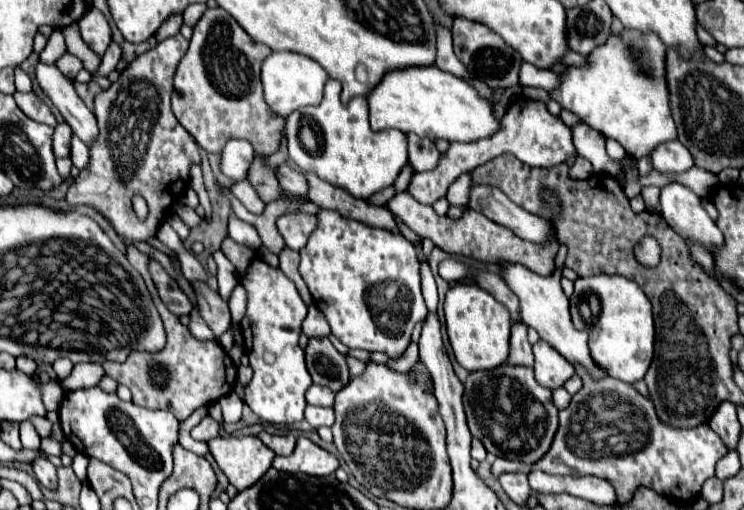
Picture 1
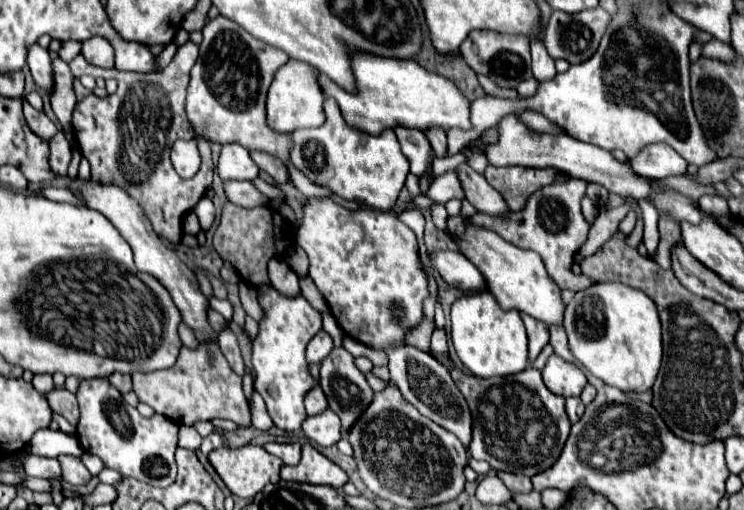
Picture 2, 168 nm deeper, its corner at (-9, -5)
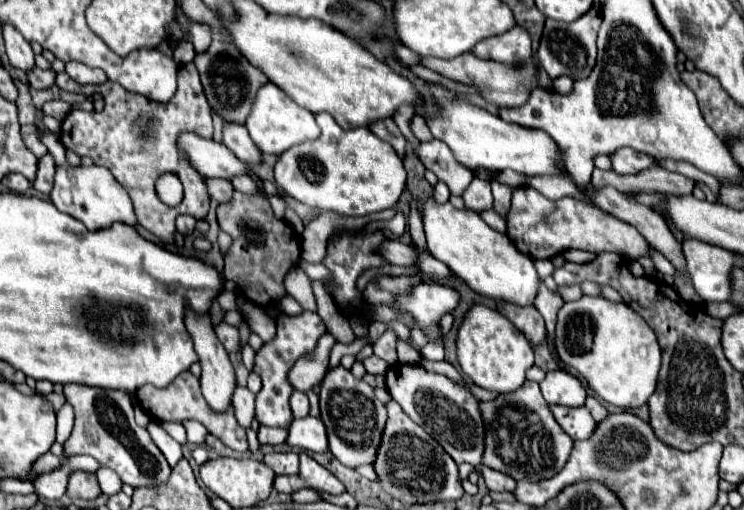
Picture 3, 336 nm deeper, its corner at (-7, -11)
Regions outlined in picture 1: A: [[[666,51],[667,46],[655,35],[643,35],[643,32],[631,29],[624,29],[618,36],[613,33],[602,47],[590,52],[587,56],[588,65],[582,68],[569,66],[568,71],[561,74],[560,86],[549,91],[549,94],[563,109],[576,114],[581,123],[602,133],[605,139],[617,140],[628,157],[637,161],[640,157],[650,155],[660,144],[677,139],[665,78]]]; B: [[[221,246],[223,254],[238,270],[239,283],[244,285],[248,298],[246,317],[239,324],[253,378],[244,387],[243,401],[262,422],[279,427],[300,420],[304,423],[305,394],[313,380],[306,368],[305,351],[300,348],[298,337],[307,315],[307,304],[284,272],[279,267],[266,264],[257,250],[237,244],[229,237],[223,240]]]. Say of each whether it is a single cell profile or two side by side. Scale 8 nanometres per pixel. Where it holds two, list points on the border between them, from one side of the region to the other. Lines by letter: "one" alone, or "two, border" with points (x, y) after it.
A: one
B: one

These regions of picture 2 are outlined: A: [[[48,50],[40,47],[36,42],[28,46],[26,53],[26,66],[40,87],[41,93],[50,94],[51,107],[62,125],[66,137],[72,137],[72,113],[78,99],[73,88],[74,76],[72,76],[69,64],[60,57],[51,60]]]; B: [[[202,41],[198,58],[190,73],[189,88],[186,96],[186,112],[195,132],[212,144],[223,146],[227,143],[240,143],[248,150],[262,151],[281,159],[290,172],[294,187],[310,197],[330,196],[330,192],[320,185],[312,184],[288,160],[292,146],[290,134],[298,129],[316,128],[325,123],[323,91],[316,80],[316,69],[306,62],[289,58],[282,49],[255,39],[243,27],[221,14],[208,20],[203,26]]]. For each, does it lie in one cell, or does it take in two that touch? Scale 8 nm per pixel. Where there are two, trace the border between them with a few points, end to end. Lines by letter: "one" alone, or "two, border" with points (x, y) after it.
A: two, border (52, 60), (51, 77), (51, 94)
B: two, border (289, 58), (272, 76), (264, 108), (266, 125), (274, 132), (289, 134)

